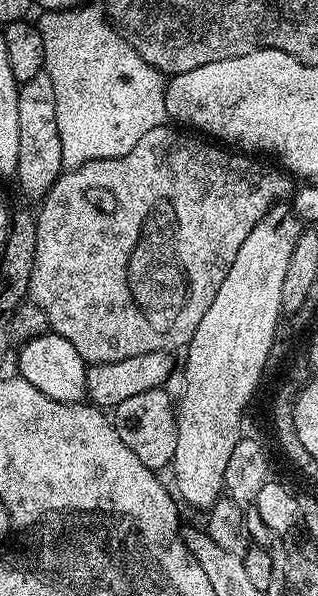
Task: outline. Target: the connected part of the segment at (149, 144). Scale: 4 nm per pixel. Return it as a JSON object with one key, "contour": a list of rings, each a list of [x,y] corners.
{"contour":[[[161,124],[153,131],[145,131],[145,135],[137,139],[133,151],[129,151],[124,157],[97,157],[93,161],[85,161],[81,165],[68,168],[59,174],[59,178],[38,206],[40,209],[37,210],[35,218],[35,262],[32,267],[29,301],[45,315],[50,332],[69,339],[69,343],[77,347],[77,355],[81,355],[84,361],[91,365],[104,365],[117,359],[129,359],[133,355],[145,355],[145,351],[175,351],[178,345],[186,346],[197,331],[201,319],[205,319],[205,311],[213,307],[213,298],[217,291],[221,291],[221,283],[225,283],[225,275],[229,275],[229,267],[233,267],[233,259],[237,259],[241,243],[245,243],[249,231],[253,231],[255,224],[266,215],[272,205],[276,204],[278,198],[275,197],[279,193],[278,183],[273,178],[266,177],[247,158],[250,156],[240,155],[215,143],[208,143],[190,132],[167,128],[166,124]]]}

